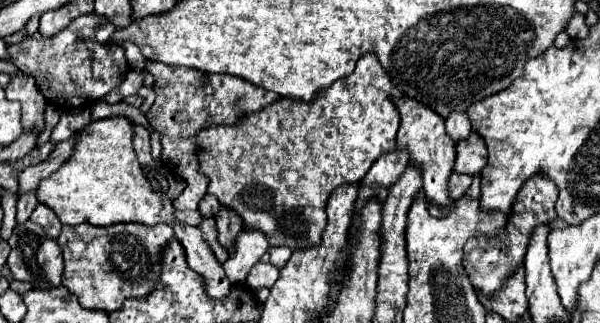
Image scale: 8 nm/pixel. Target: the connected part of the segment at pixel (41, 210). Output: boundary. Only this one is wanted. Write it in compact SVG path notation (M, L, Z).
M42 203L36 205L36 209L34 209L34 213L32 213L30 219L36 221L36 223L40 223L40 225L44 227L44 231L48 231L48 235L52 235L52 237L58 237L58 235L60 235L62 223L58 221L56 213L54 213L50 207L46 207L46 205L42 205Z

